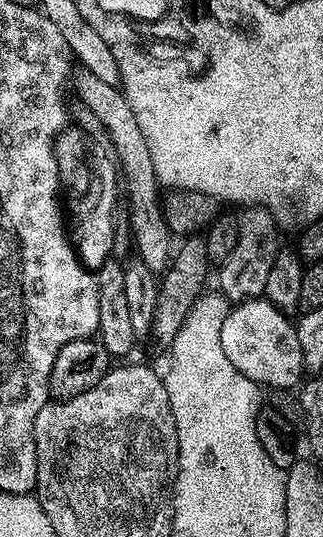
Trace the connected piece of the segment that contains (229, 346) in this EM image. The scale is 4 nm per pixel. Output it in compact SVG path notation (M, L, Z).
M260 297L236 303L223 320L221 339L227 360L231 360L231 364L235 364L235 368L256 382L258 387L274 386L277 390L285 390L302 381L303 363L297 327L285 318L288 318L286 311Z

